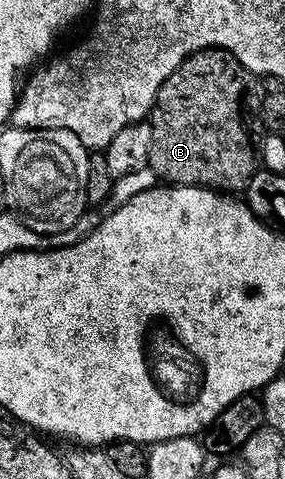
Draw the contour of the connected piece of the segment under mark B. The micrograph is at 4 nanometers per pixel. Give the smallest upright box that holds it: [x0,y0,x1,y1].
[148,49,258,195]

